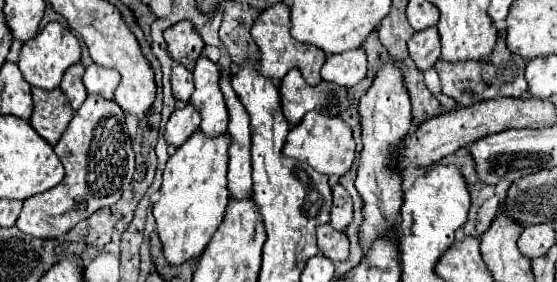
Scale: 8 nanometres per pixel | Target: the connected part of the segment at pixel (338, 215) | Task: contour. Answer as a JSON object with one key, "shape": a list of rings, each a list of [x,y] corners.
{"shape":[[[335,184],[333,186],[333,208],[331,208],[331,226],[335,230],[343,230],[351,224],[353,220],[353,202],[351,202],[351,196],[349,192],[341,186],[341,184]]]}

